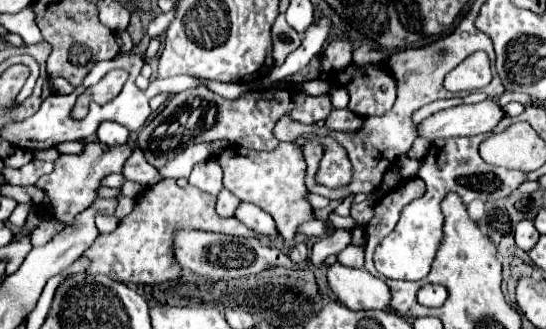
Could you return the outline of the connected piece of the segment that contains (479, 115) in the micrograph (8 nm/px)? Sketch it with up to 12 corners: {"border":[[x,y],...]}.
{"border":[[495,101],[457,105],[419,125],[437,137],[493,133],[503,117]]}

